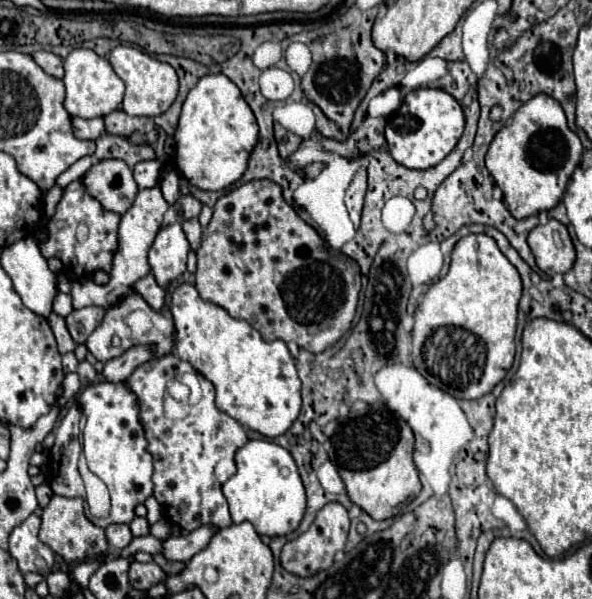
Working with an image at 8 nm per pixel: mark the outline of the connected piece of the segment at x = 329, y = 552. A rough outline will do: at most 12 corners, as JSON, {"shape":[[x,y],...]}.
{"shape":[[327,503],[311,527],[281,551],[299,577],[333,565],[345,547],[349,515]]}

